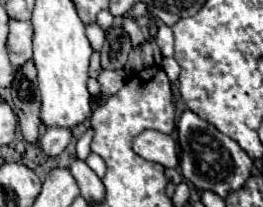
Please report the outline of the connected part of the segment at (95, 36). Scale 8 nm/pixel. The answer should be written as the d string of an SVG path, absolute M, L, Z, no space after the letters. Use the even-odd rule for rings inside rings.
M94 23L94 25L86 25L86 35L88 35L88 41L92 43L92 47L96 49L96 51L100 51L100 47L102 47L102 43L104 43L104 29L98 25L98 23Z

